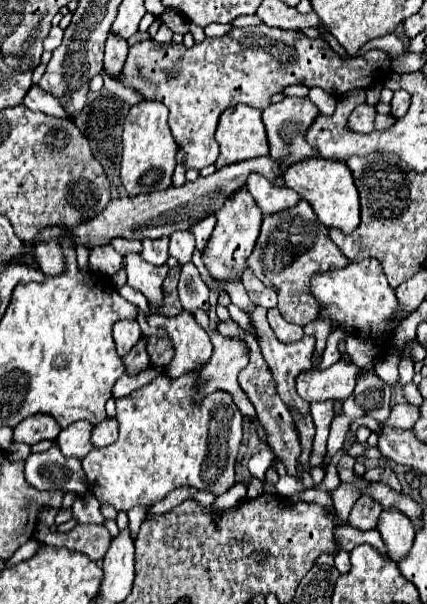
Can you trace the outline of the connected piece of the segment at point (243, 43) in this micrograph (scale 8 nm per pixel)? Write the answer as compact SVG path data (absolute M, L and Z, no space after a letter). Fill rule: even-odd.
M265 23L255 27L233 27L223 37L215 37L213 43L209 37L205 41L195 43L193 47L185 47L183 43L157 43L153 39L139 41L129 47L127 61L123 65L123 79L115 79L129 89L135 89L147 101L159 101L169 109L169 125L179 149L185 153L185 169L203 169L213 165L219 155L219 143L215 143L215 127L219 123L219 115L231 105L249 105L255 109L267 109L271 105L271 97L281 93L289 85L305 85L305 87L321 87L333 97L349 93L357 87L369 87L373 83L383 83L391 75L391 57L381 49L371 49L359 57L341 57L335 53L323 37L309 39L301 31L285 31L277 27L269 27Z

